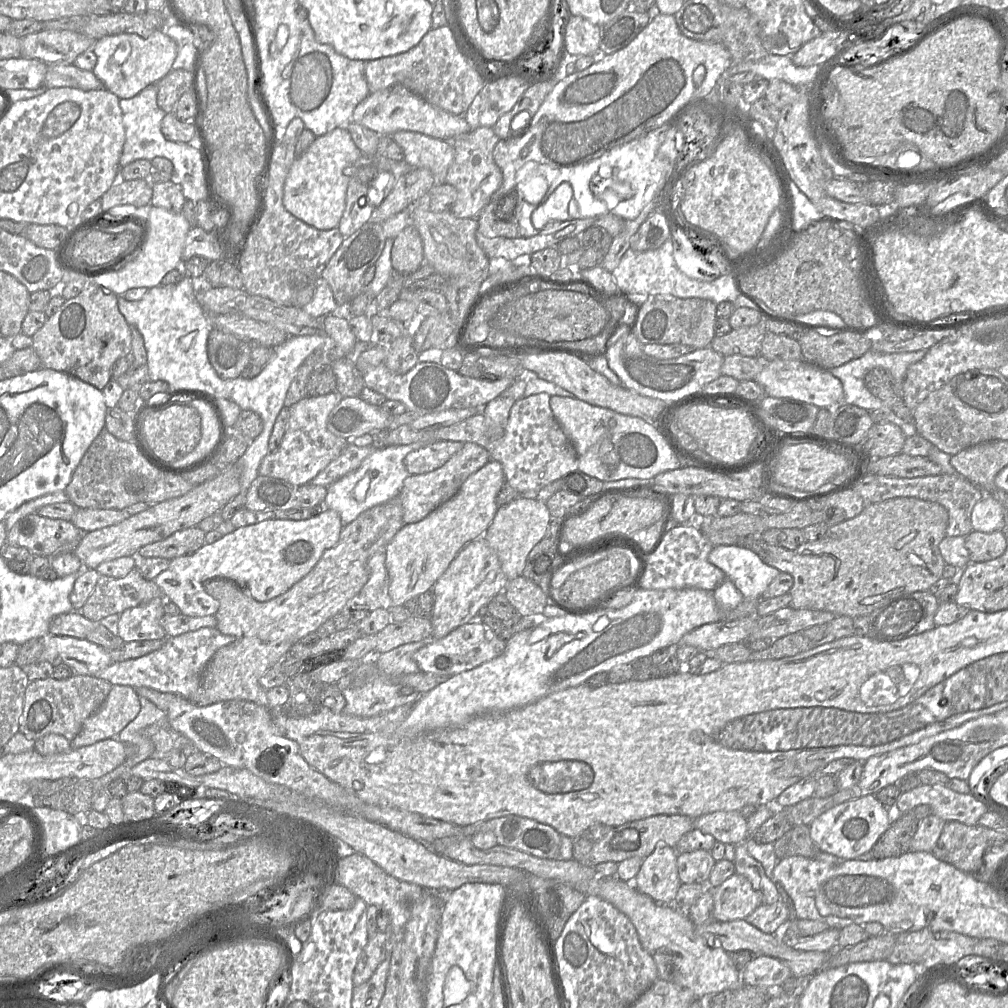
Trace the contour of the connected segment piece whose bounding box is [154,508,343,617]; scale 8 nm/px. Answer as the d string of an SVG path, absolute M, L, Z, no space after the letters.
M324 508L306 520L270 519L236 528L214 543L204 544L192 554L172 559L169 567L154 582L186 616L216 614L220 603L205 591L205 582L212 578L223 579L258 602L267 602L284 594L305 577L323 552L337 544L342 528L338 512Z

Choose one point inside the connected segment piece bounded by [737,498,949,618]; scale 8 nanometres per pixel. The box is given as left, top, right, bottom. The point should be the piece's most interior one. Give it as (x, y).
(890, 549)

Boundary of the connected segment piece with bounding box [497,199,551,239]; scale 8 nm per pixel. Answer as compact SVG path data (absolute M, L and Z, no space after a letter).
M517 199L514 203L512 201L512 207L508 209L508 213L510 214L505 216L506 219L502 219L500 217L497 219L497 223L502 224L502 228L498 228L499 237L497 238L502 238L502 239L527 238L545 232L545 230L551 226L545 226L546 228L543 229L536 229L531 221L532 213L544 201L546 201L546 199L538 204L532 203L531 201L527 201L525 199Z

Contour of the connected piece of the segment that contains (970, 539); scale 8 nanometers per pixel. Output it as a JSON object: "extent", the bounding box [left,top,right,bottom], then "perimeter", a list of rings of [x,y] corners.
{"extent":[965,530,1007,562],"perimeter":[[[1001,530],[992,533],[972,531],[965,537],[970,562],[985,562],[1000,557],[1007,541]]]}

